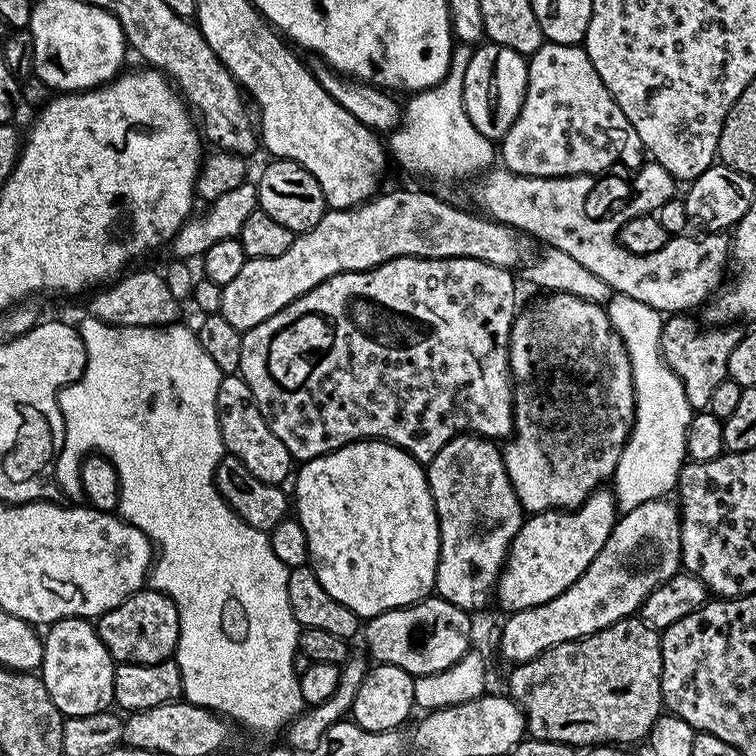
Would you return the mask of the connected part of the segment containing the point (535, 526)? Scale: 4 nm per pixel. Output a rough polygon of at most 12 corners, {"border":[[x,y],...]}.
{"border":[[615,495],[529,515],[494,600],[511,614],[562,594],[606,546]]}

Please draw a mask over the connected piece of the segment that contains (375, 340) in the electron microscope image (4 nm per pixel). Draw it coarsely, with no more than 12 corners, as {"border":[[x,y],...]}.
{"border":[[343,272],[242,335],[293,461],[511,437],[517,277]]}

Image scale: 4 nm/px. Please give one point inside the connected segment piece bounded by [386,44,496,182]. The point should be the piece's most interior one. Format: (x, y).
(435, 138)

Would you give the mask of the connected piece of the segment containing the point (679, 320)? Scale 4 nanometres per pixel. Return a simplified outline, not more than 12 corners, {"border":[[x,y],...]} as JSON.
{"border":[[665,319],[660,354],[692,409],[729,379],[736,326]]}

